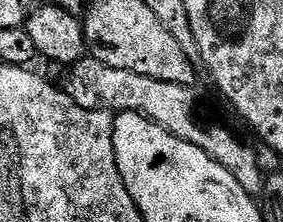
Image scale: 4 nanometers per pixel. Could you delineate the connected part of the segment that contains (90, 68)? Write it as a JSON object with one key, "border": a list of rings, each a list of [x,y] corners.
{"border":[[[88,56],[73,63],[68,74],[67,93],[71,101],[79,104],[79,108],[107,110],[117,114],[141,114],[167,132],[179,136],[179,140],[187,140],[187,144],[195,144],[195,148],[203,148],[203,152],[207,152],[211,160],[223,164],[223,168],[227,168],[227,172],[231,172],[231,176],[235,176],[235,180],[243,184],[248,194],[260,195],[263,189],[263,171],[257,163],[257,150],[249,147],[235,131],[228,130],[217,122],[204,122],[197,118],[197,98],[190,87],[151,80],[151,76],[139,76],[123,68],[107,68],[107,64]]]}

